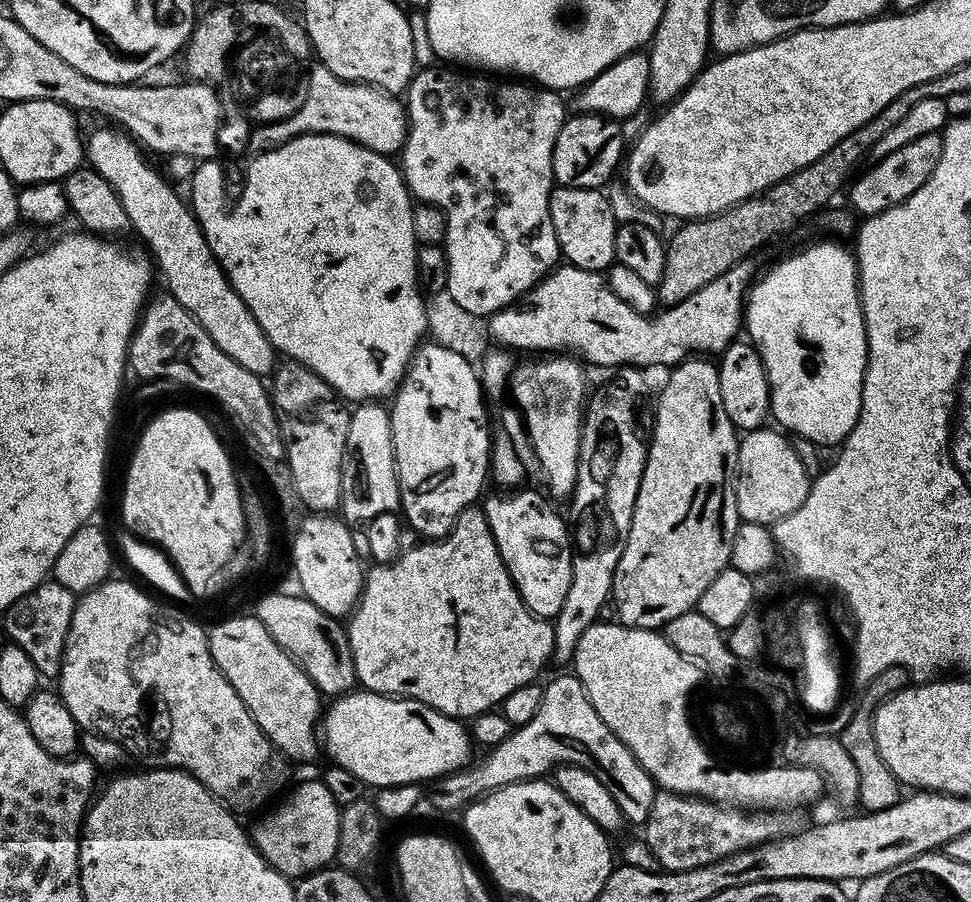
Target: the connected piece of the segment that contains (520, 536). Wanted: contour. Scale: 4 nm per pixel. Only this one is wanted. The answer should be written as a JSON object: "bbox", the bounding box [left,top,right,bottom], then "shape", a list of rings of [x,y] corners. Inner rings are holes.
{"bbox":[483,490,574,618],"shape":[[[520,490],[509,491],[512,492],[509,496],[483,497],[486,522],[522,602],[536,616],[555,618],[570,591],[574,551],[570,528],[561,513],[560,517],[558,513],[536,504],[540,500],[538,493],[516,491]]]}

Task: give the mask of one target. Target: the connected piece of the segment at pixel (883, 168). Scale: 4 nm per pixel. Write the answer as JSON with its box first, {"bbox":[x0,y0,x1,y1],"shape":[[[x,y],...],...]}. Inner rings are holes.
{"bbox":[847,132,943,218],"shape":[[[935,132],[922,134],[922,138],[914,138],[914,142],[906,142],[906,146],[894,150],[894,154],[879,157],[875,161],[876,165],[868,169],[865,167],[847,189],[848,200],[852,203],[851,211],[856,214],[861,212],[861,217],[864,218],[877,216],[898,206],[898,202],[910,198],[910,194],[914,194],[914,190],[918,190],[918,186],[922,186],[922,182],[926,182],[926,178],[934,174],[934,166],[938,166],[938,158],[942,158],[943,149],[943,135]]]}

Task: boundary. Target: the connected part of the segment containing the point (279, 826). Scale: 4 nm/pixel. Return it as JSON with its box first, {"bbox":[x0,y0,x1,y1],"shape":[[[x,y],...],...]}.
{"bbox":[251,779,340,880],"shape":[[[321,779],[300,783],[287,800],[251,831],[253,844],[272,868],[291,880],[327,867],[336,856],[340,833],[340,806]]]}

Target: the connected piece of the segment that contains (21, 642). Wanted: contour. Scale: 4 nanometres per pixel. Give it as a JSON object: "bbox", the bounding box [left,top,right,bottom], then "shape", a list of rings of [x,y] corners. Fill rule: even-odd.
{"bbox":[2,578,77,677],"shape":[[[46,578],[34,590],[22,594],[2,613],[4,620],[4,632],[11,643],[17,644],[34,662],[34,666],[40,671],[41,677],[59,677],[62,658],[64,657],[64,643],[70,630],[70,618],[74,618],[74,606],[77,593],[66,590],[58,581]]]}

